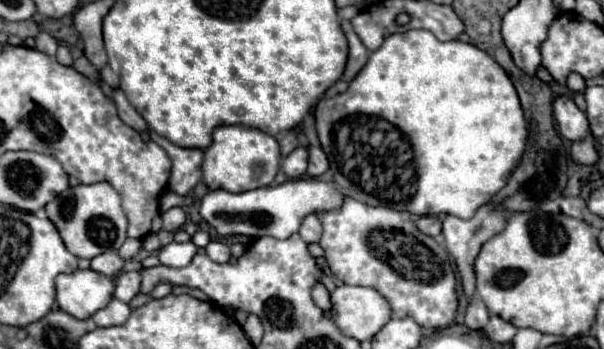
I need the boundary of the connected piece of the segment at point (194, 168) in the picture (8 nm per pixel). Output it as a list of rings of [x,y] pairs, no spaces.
[[[150,132],[152,140],[160,144],[172,160],[170,170],[170,184],[168,188],[176,194],[188,194],[194,186],[202,180],[202,158],[204,152],[198,148],[178,148],[176,144],[168,142],[166,138]]]

